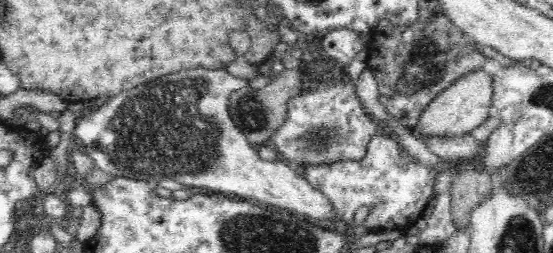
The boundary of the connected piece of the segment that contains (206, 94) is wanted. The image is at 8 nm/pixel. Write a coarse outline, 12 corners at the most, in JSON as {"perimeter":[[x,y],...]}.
{"perimeter":[[198,67],[117,94],[80,120],[109,175],[336,209],[262,160],[228,96],[247,79]]}

